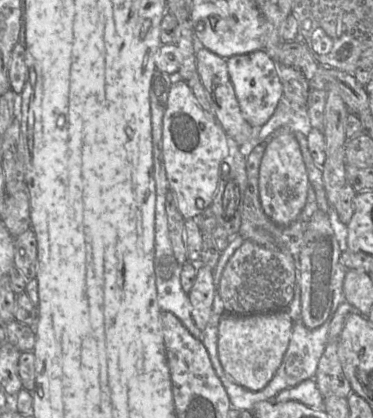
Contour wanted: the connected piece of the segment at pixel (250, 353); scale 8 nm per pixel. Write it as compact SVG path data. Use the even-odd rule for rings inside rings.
M284 311L252 316L224 314L219 325L218 355L228 376L251 390L262 390L273 378L288 348L294 322Z

